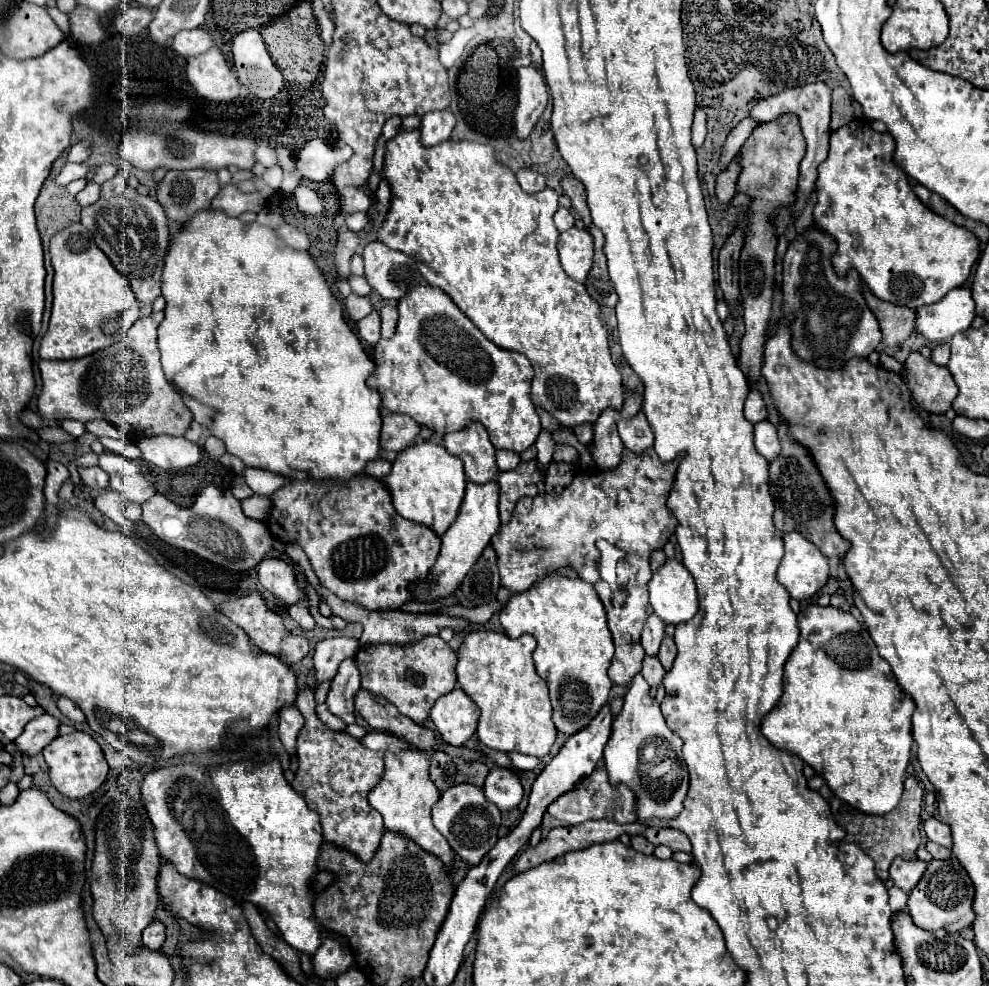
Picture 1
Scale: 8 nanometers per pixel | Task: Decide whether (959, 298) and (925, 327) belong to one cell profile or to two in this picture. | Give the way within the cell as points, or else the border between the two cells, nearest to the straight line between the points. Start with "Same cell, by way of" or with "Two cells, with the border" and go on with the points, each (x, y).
Same cell, by way of (945, 316)

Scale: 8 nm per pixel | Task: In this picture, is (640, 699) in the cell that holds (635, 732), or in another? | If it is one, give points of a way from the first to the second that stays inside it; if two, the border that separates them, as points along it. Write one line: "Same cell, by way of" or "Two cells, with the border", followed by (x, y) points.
Same cell, by way of (636, 715)

